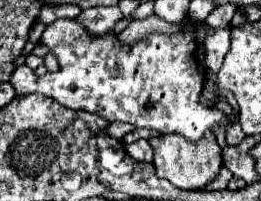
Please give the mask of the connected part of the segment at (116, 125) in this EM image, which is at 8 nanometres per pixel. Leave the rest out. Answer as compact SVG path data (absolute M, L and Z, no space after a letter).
M114 121L114 123L110 123L108 127L106 127L106 133L110 135L110 137L114 137L114 139L122 139L128 131L132 131L132 129L136 129L136 127L132 127L132 125L128 125L128 123L120 123L120 121Z

